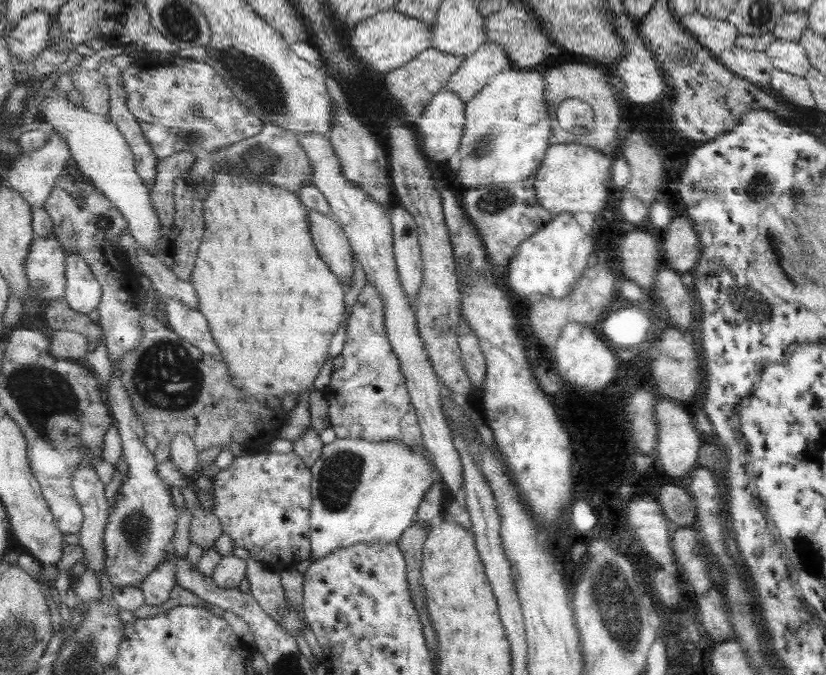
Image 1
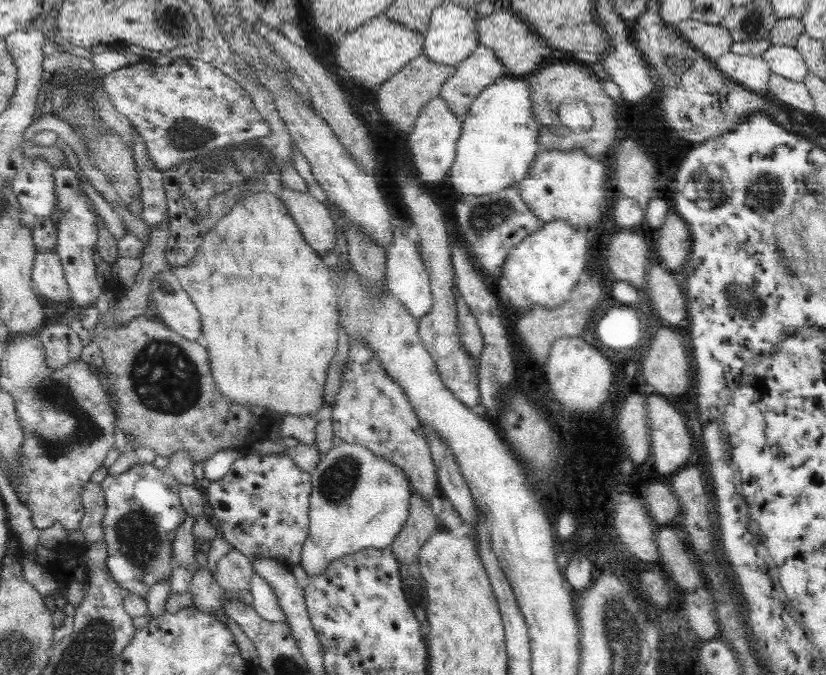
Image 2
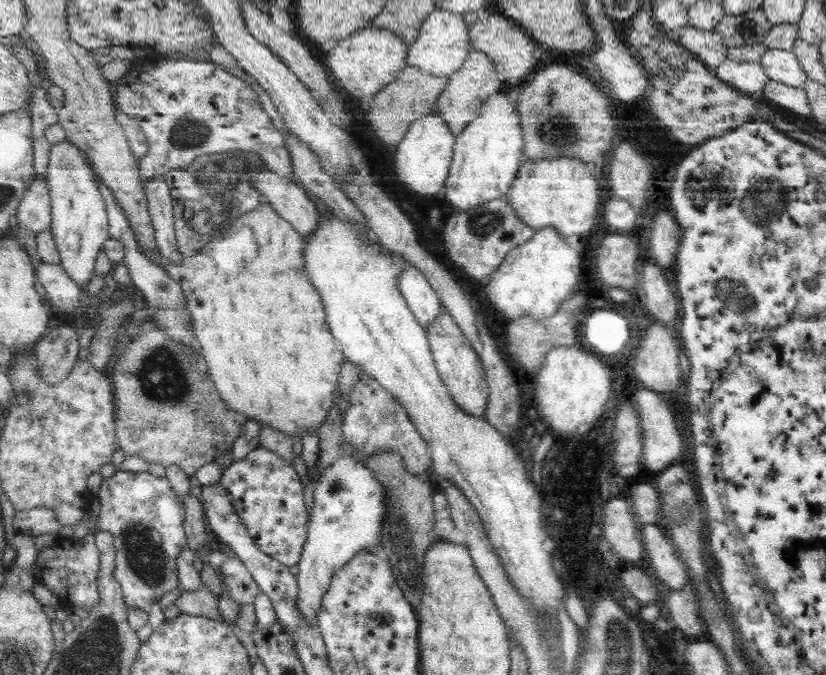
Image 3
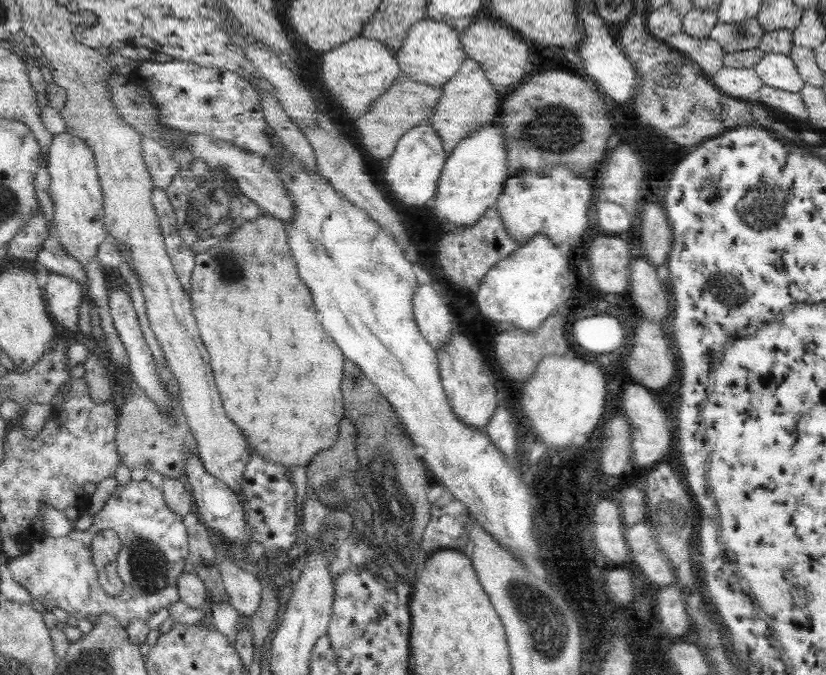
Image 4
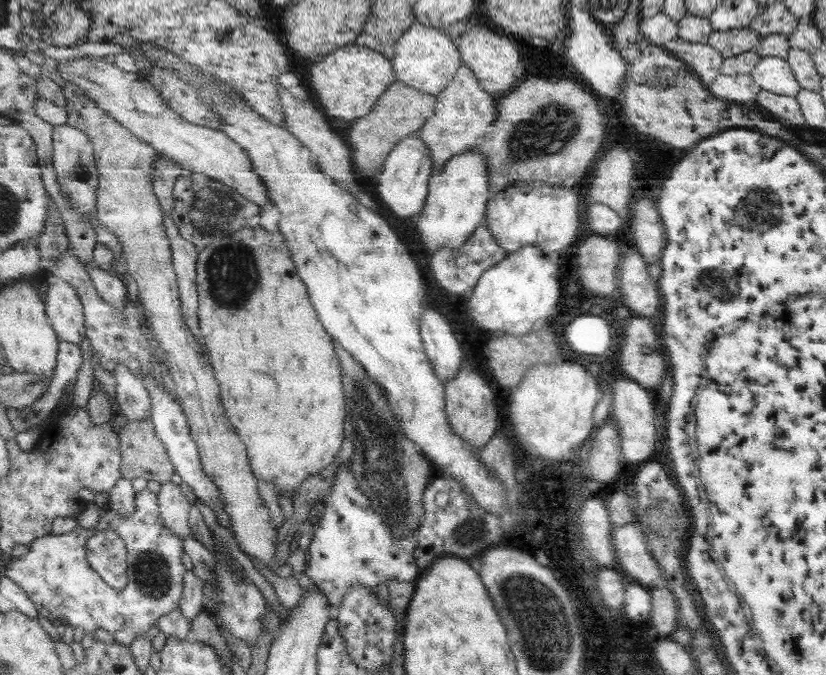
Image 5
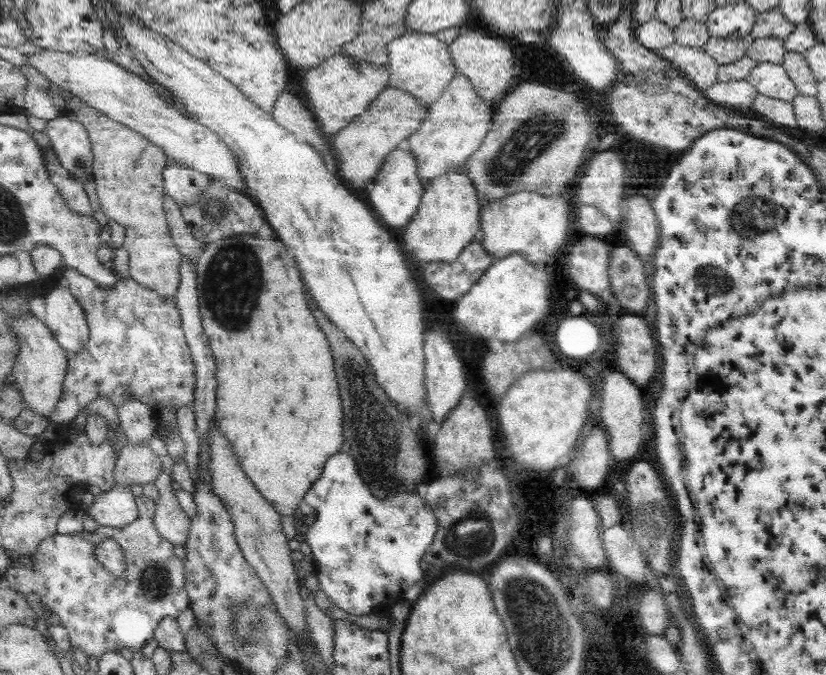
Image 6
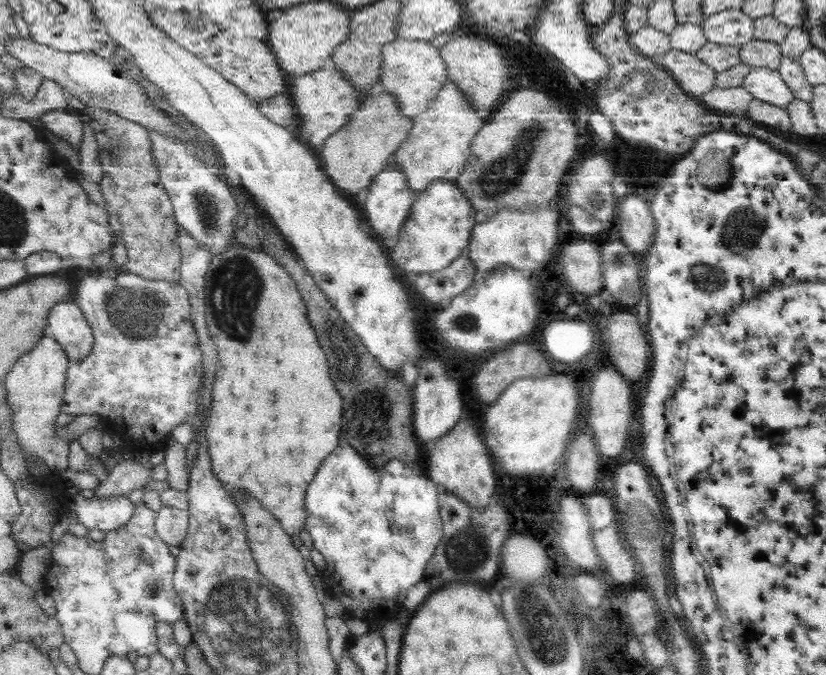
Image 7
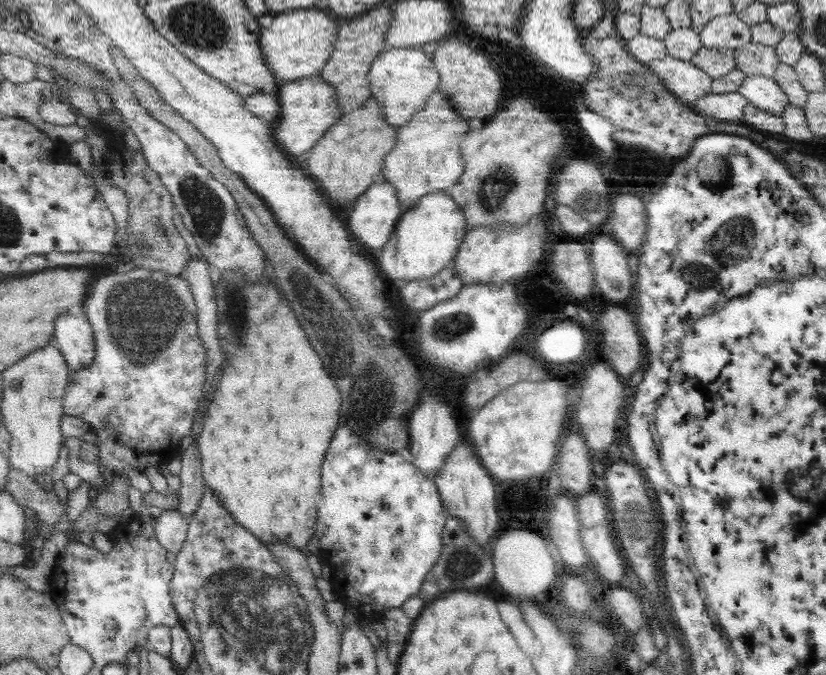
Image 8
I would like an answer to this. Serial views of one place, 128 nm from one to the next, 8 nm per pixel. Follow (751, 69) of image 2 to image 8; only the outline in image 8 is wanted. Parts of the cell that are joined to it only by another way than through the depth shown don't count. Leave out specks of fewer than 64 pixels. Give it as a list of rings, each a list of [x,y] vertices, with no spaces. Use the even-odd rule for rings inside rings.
[[[735,91],[718,95],[706,94],[699,97],[692,107],[703,116],[713,116],[713,118],[723,118],[723,120],[739,120],[747,103],[747,99]]]

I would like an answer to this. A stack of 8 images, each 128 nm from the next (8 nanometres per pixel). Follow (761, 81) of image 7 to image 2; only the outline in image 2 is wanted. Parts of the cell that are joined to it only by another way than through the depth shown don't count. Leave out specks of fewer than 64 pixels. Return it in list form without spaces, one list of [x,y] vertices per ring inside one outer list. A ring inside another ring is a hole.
[[[769,45],[761,54],[761,58],[772,74],[783,76],[797,82],[803,82],[808,74],[806,65],[795,48],[785,45]]]

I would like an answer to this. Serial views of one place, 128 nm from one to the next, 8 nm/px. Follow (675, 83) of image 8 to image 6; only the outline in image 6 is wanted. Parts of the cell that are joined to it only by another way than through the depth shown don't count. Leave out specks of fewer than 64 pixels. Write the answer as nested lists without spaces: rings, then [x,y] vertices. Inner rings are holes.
[[[681,44],[663,46],[657,50],[657,54],[671,61],[684,75],[687,75],[694,82],[695,86],[703,92],[704,88],[715,84],[717,61],[711,55],[705,53],[702,48],[692,48]]]

